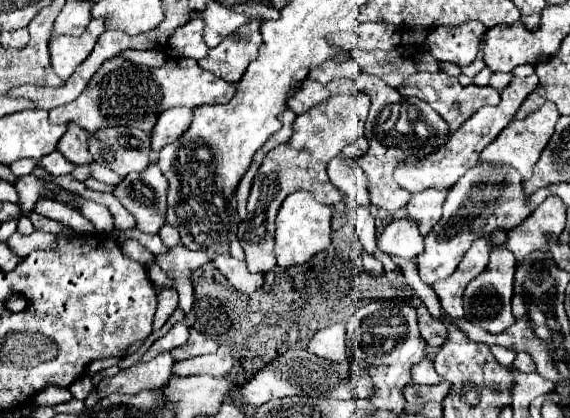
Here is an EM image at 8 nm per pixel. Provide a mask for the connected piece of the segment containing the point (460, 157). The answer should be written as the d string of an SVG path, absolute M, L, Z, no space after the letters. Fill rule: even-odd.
M512 77L512 81L508 83L508 87L502 89L502 101L498 107L480 107L458 131L450 133L448 143L444 143L442 147L438 147L434 153L430 153L418 169L406 169L406 167L398 167L396 173L393 174L396 183L410 191L410 193L418 193L424 189L448 189L452 187L468 169L472 169L478 163L478 157L482 153L482 149L486 145L490 145L496 135L512 121L512 115L518 111L518 107L522 105L522 101L538 87L538 79L532 77L524 77L524 79L516 79Z

